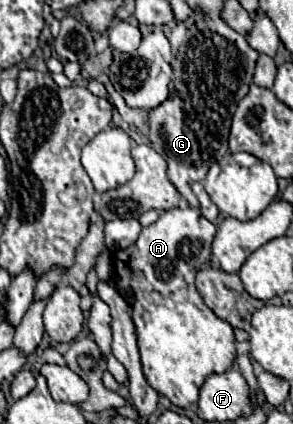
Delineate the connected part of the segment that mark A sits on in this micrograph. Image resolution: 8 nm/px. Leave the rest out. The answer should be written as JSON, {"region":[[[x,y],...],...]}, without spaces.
{"region":[[[173,208],[163,212],[155,224],[143,228],[133,246],[113,254],[115,280],[123,290],[133,288],[135,292],[133,322],[137,330],[143,374],[153,390],[169,398],[169,402],[179,408],[195,408],[195,402],[199,402],[199,386],[203,386],[207,374],[223,374],[223,370],[229,370],[235,364],[237,340],[233,336],[233,328],[227,322],[219,320],[203,304],[203,298],[193,286],[195,272],[211,266],[209,256],[215,232],[215,224],[209,222],[199,208]]]}

